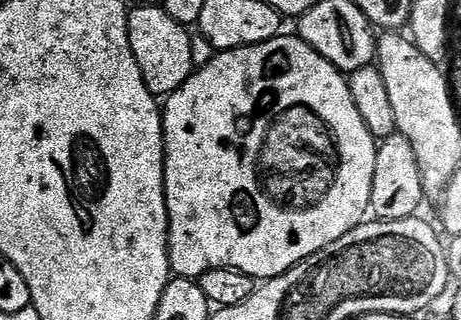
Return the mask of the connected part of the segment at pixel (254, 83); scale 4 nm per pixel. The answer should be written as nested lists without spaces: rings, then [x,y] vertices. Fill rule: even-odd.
[[[282,33],[277,38],[271,41],[263,41],[259,45],[247,45],[239,49],[216,52],[210,63],[196,68],[193,76],[179,90],[174,91],[172,95],[164,100],[163,122],[165,125],[165,200],[169,210],[169,265],[174,276],[183,279],[200,280],[201,276],[206,275],[211,269],[230,267],[236,271],[247,273],[251,278],[258,281],[277,279],[283,273],[290,271],[295,265],[303,263],[307,257],[311,257],[315,253],[327,249],[327,245],[339,241],[339,237],[351,233],[351,229],[355,229],[359,224],[366,222],[367,216],[370,214],[369,202],[371,201],[371,185],[375,177],[375,157],[379,146],[378,140],[374,139],[372,133],[367,129],[367,125],[363,125],[363,117],[359,117],[359,109],[355,109],[355,100],[351,98],[348,78],[338,67],[331,65],[331,61],[327,61],[319,53],[315,53],[315,49],[311,49],[311,45],[307,45],[296,34],[290,33],[288,35],[288,33]]]

